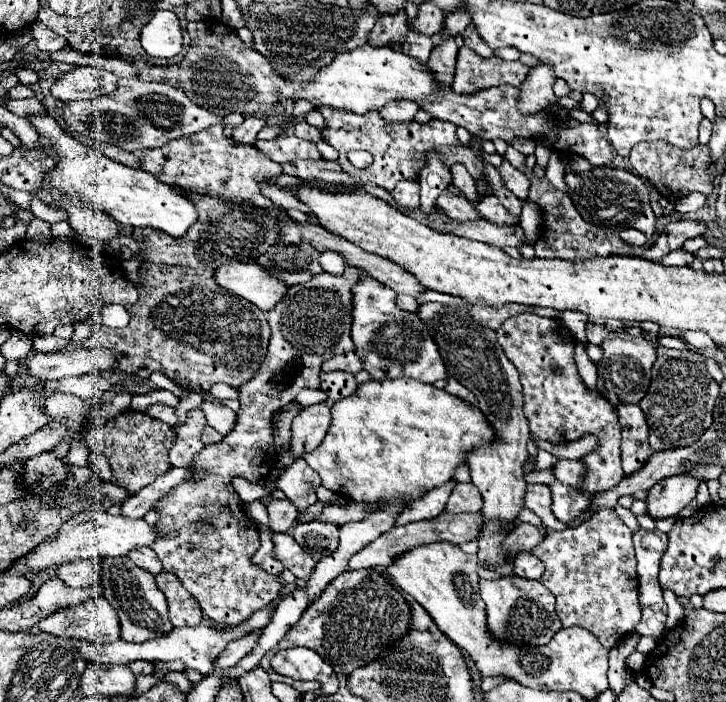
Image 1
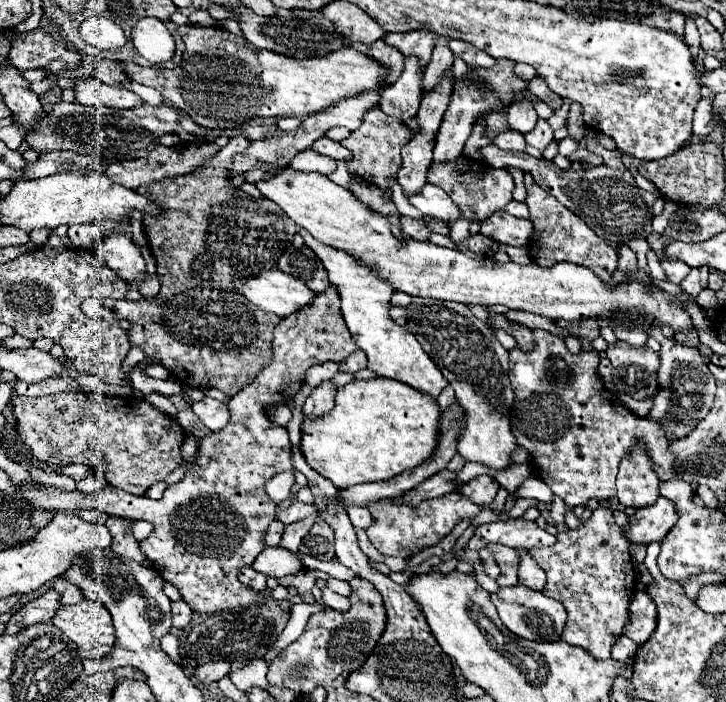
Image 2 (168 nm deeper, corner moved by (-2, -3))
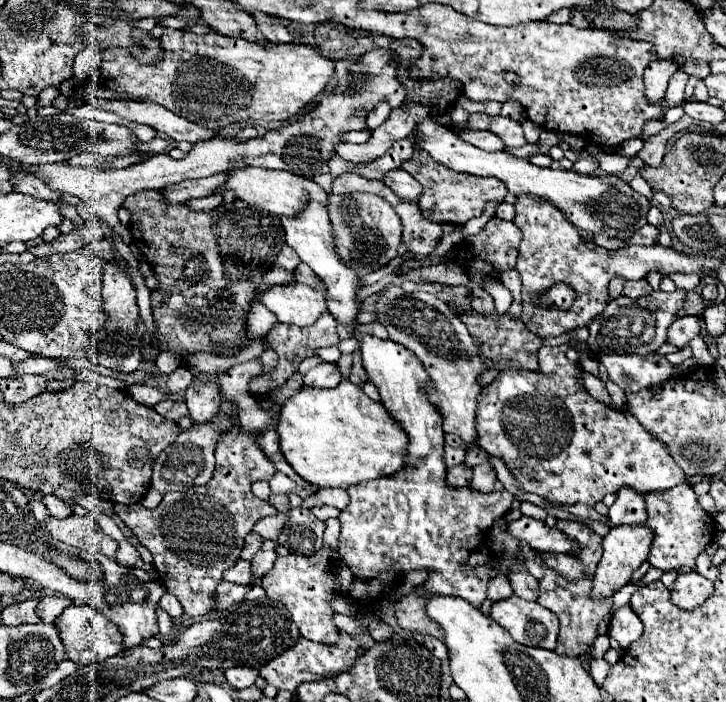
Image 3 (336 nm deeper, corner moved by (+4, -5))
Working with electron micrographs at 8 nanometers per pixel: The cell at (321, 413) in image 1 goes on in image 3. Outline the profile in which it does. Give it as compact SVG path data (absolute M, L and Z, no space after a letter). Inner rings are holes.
M322 362L316 368L306 372L304 386L310 386L310 388L334 388L334 386L340 384L340 380L342 380L342 376L340 376L338 368L334 364Z

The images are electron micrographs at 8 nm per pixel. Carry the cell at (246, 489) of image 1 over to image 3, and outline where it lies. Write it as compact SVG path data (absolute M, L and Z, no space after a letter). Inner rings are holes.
M320 488L316 496L308 496L302 500L302 508L314 508L314 506L322 506L322 504L328 504L328 506L334 506L338 510L344 510L346 504L348 504L348 498L346 498L346 490L342 488Z

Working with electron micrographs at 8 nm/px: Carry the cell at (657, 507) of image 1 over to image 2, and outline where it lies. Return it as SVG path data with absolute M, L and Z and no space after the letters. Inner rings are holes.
M660 496L650 508L636 510L622 528L622 534L630 544L648 546L652 542L660 542L676 524L676 520L678 514L674 512L672 502Z

